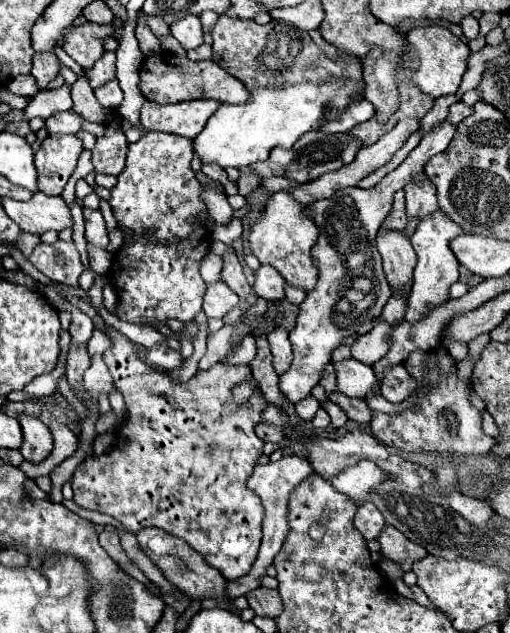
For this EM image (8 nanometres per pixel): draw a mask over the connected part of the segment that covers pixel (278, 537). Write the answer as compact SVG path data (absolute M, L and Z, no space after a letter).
M290 455L290 457L282 457L280 461L274 463L266 463L266 465L258 465L252 473L252 477L248 479L248 487L262 499L262 505L266 509L266 517L264 517L264 537L262 537L262 545L258 551L258 557L250 569L250 573L238 581L230 581L228 583L228 593L232 593L232 597L240 597L240 595L248 595L250 591L260 587L260 579L266 575L266 569L272 565L274 557L278 555L278 551L282 549L286 535L290 533L290 525L288 525L288 509L290 509L290 495L292 491L310 475L314 473L310 461L306 457L298 457L298 455Z

